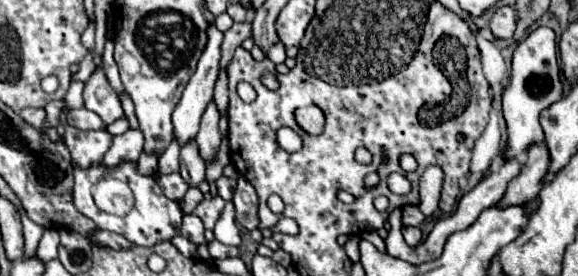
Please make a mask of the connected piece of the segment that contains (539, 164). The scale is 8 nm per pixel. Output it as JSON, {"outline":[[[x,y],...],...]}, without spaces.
{"outline":[[[544,143],[532,145],[526,153],[526,163],[522,165],[520,173],[508,183],[508,189],[496,207],[524,207],[532,199],[538,197],[538,191],[544,187],[544,175],[548,173],[548,147]]]}

